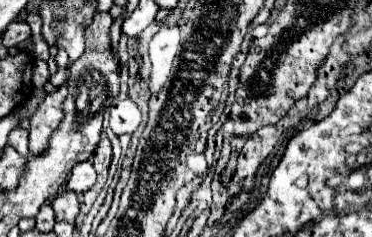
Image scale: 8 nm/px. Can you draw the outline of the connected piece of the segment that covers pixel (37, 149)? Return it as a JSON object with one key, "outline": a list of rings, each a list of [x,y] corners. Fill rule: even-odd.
{"outline":[[[64,83],[54,93],[48,93],[38,109],[30,117],[30,153],[42,155],[50,147],[50,137],[54,129],[58,129],[64,113],[62,113],[62,101],[68,95],[68,85]]]}

